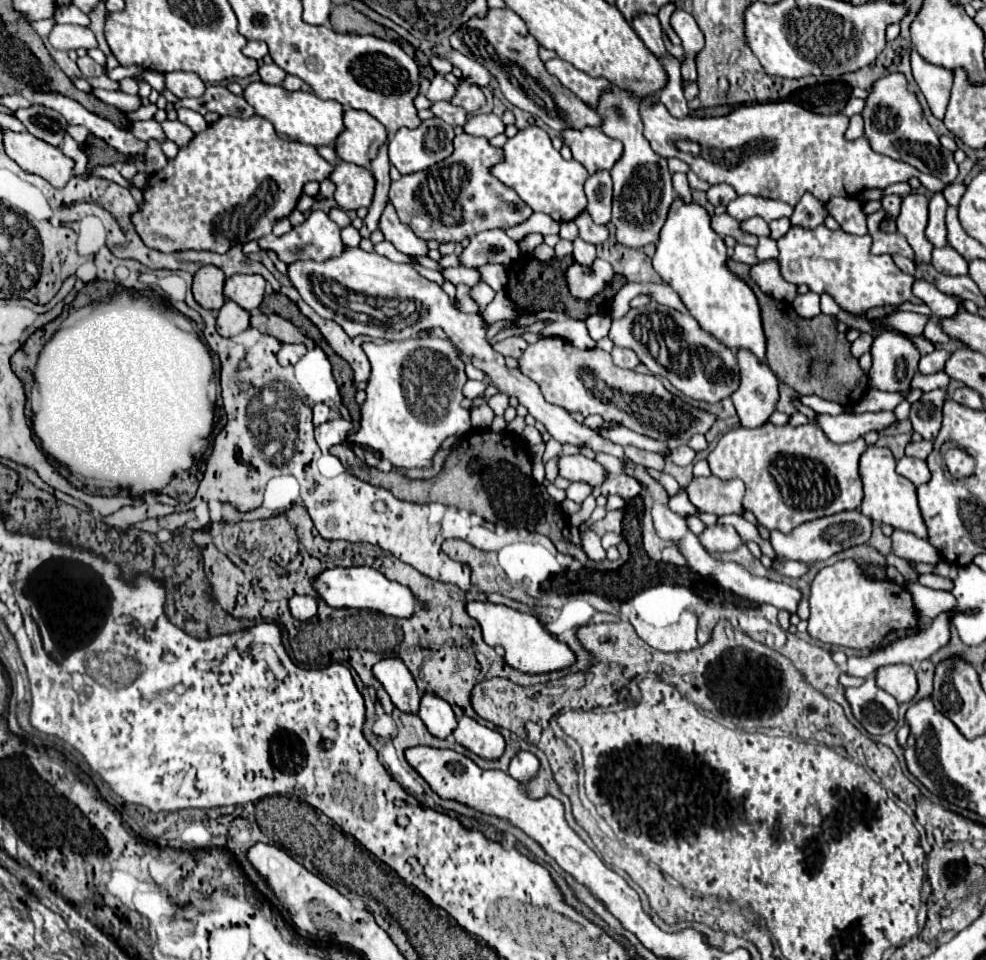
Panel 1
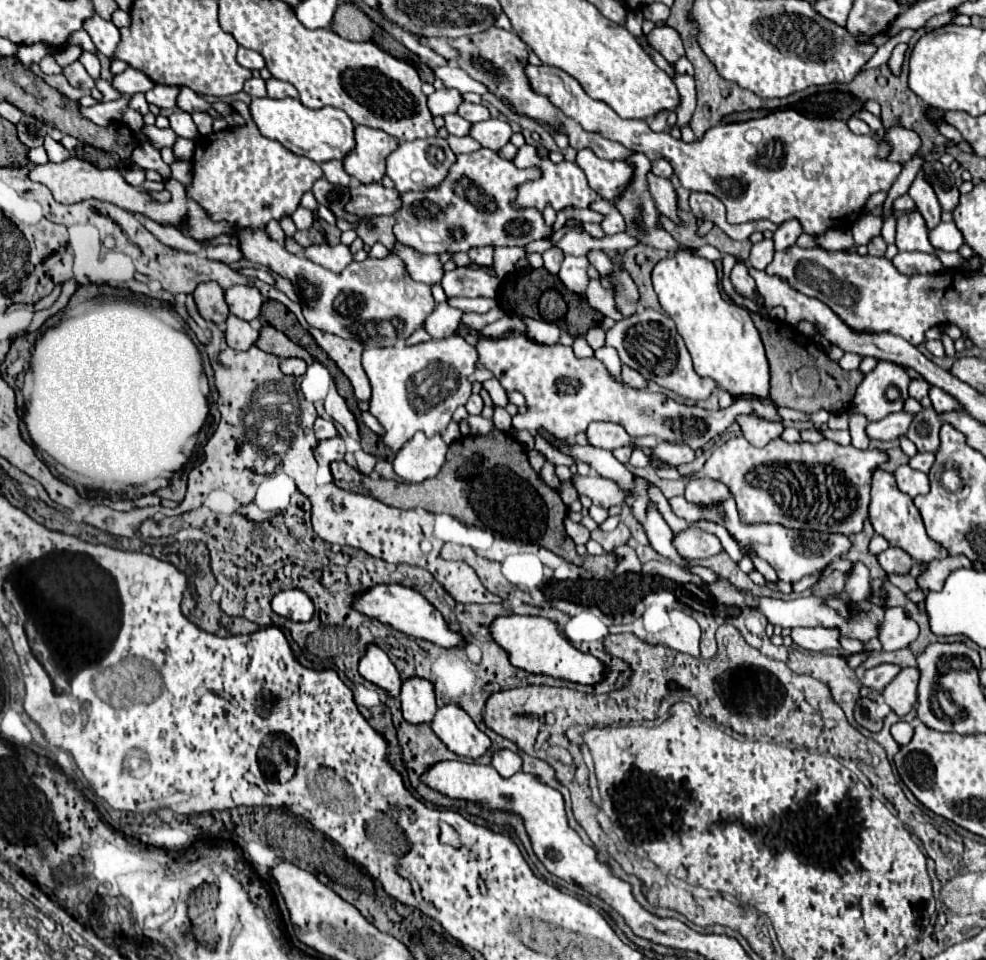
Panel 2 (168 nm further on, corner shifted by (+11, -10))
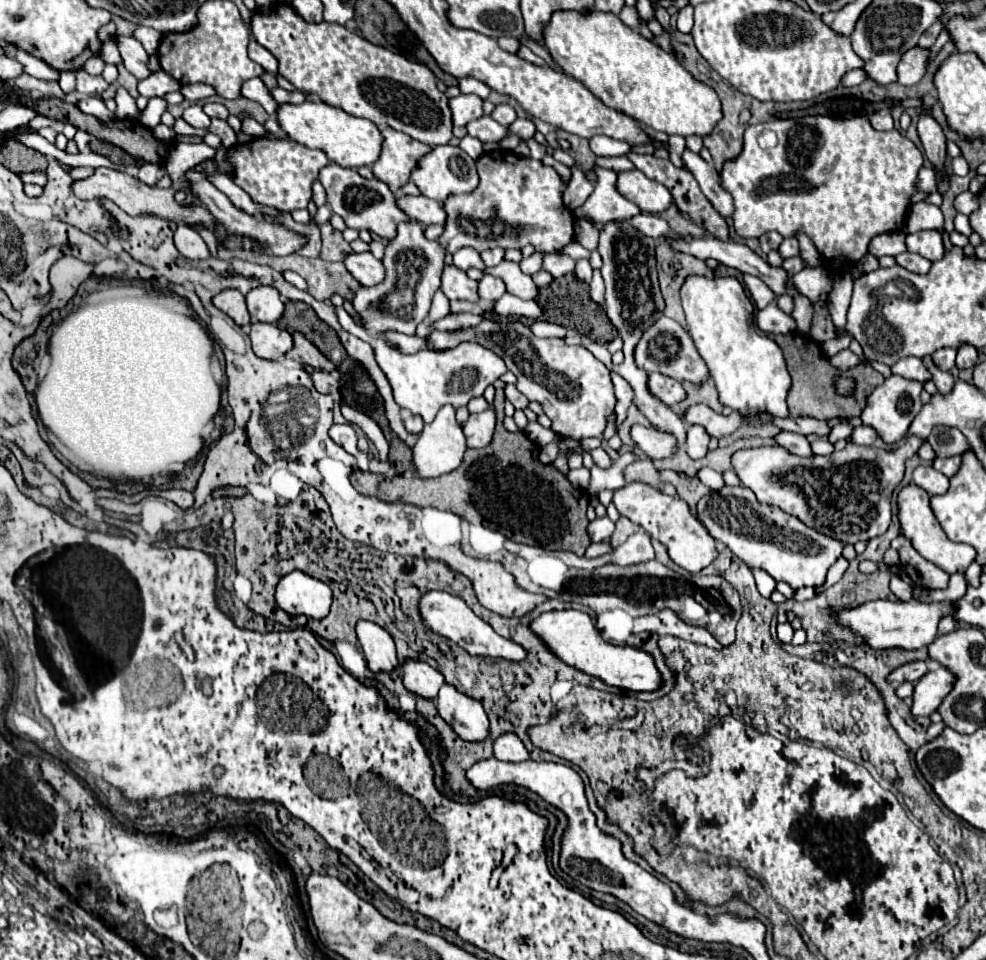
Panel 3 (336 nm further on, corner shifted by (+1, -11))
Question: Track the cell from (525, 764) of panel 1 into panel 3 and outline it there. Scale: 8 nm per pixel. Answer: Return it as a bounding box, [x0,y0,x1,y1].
[493,733,529,761]

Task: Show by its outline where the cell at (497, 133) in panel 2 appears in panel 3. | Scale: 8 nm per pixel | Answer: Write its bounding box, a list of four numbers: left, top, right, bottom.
[509,119,535,139]

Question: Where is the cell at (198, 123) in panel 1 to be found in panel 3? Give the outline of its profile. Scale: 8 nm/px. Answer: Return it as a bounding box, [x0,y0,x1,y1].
[183,103,211,129]

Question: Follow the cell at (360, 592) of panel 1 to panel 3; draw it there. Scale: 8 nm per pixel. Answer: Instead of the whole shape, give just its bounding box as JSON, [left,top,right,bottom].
[419,591,527,661]

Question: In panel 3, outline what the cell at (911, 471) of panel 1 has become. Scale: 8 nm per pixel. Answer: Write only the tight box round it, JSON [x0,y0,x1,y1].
[913,467,949,495]

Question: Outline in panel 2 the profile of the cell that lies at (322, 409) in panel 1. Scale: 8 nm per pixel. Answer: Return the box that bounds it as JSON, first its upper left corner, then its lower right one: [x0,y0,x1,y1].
[313,418,337,440]

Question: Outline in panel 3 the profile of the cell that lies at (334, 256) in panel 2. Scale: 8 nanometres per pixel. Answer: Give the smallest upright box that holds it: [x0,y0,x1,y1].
[345,253,385,287]

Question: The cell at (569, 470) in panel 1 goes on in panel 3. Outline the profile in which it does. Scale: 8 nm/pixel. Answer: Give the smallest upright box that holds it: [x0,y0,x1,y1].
[613,483,717,573]

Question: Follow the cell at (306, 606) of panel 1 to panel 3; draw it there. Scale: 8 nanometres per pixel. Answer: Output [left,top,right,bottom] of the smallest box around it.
[277,571,331,619]

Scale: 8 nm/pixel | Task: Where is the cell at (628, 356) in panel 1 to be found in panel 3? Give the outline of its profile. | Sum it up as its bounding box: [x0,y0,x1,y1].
[649,373,687,405]

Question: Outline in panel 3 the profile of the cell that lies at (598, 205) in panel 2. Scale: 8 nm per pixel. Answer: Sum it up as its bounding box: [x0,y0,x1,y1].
[631,215,671,239]

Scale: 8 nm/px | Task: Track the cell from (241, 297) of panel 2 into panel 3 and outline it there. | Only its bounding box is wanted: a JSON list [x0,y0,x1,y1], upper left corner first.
[247,287,283,323]

